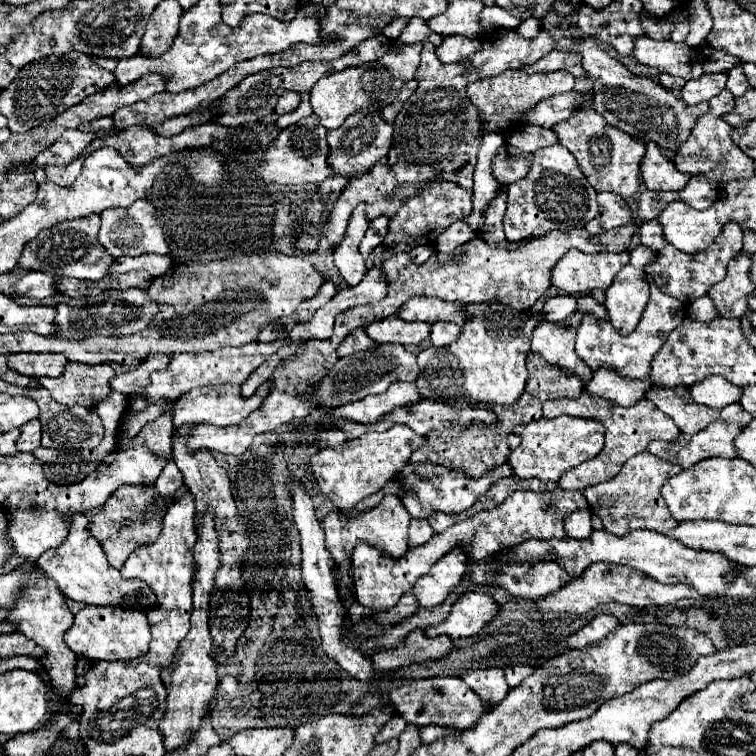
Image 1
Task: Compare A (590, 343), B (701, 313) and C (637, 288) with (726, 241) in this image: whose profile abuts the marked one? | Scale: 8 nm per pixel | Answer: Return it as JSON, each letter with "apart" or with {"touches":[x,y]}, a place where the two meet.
{"A":{"touches":[666,293]},"B":{"touches":[696,299]},"C":{"touches":[651,261]}}

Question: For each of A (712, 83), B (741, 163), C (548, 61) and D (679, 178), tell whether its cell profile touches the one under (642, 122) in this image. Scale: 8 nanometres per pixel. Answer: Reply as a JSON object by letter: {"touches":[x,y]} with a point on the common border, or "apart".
{"A":{"touches":[690,104]},"B":{"touches":[694,125]},"C":{"touches":[576,53]},"D":{"touches":[652,142]}}

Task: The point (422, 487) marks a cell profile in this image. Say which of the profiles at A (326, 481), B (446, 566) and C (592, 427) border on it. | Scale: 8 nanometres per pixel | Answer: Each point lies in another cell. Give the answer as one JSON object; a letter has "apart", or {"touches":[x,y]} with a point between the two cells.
{"A":{"touches":[402,470]},"B":"apart","C":{"touches":[510,467]}}

